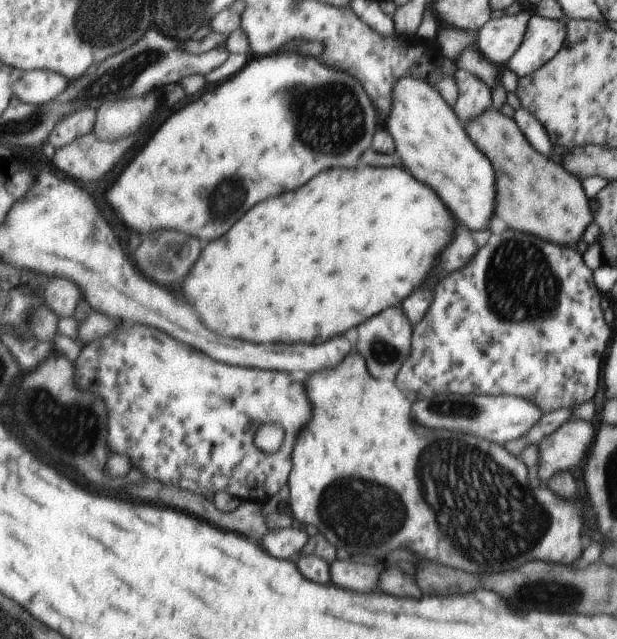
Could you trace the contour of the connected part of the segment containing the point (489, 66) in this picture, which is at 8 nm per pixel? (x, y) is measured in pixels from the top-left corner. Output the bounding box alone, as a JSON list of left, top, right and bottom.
[454,46,503,89]

